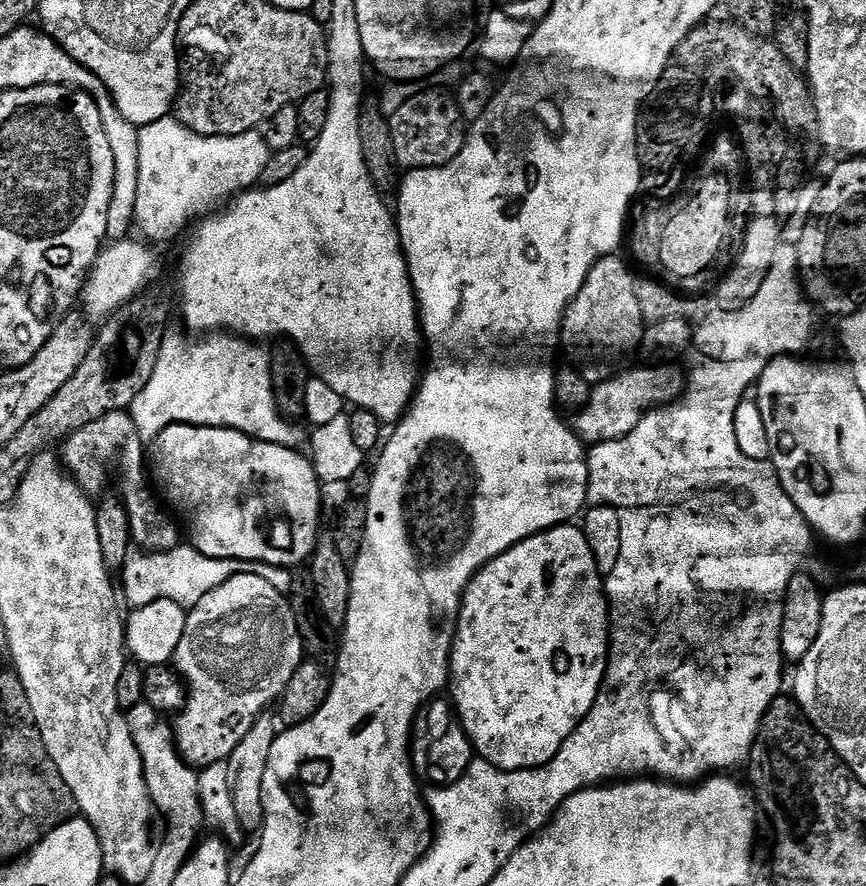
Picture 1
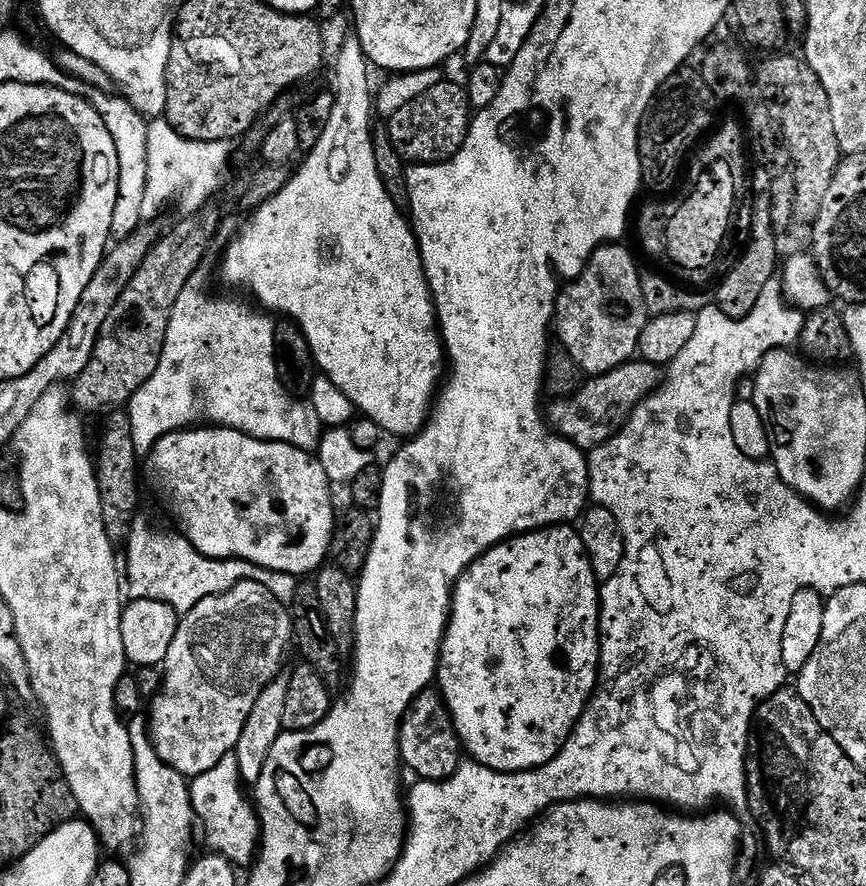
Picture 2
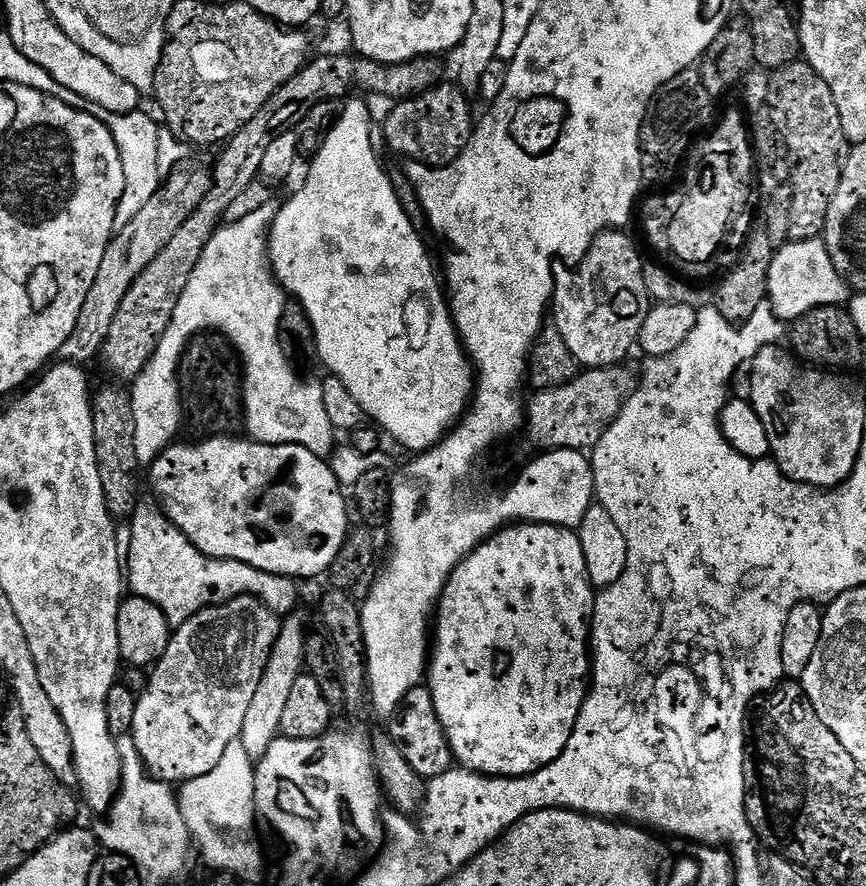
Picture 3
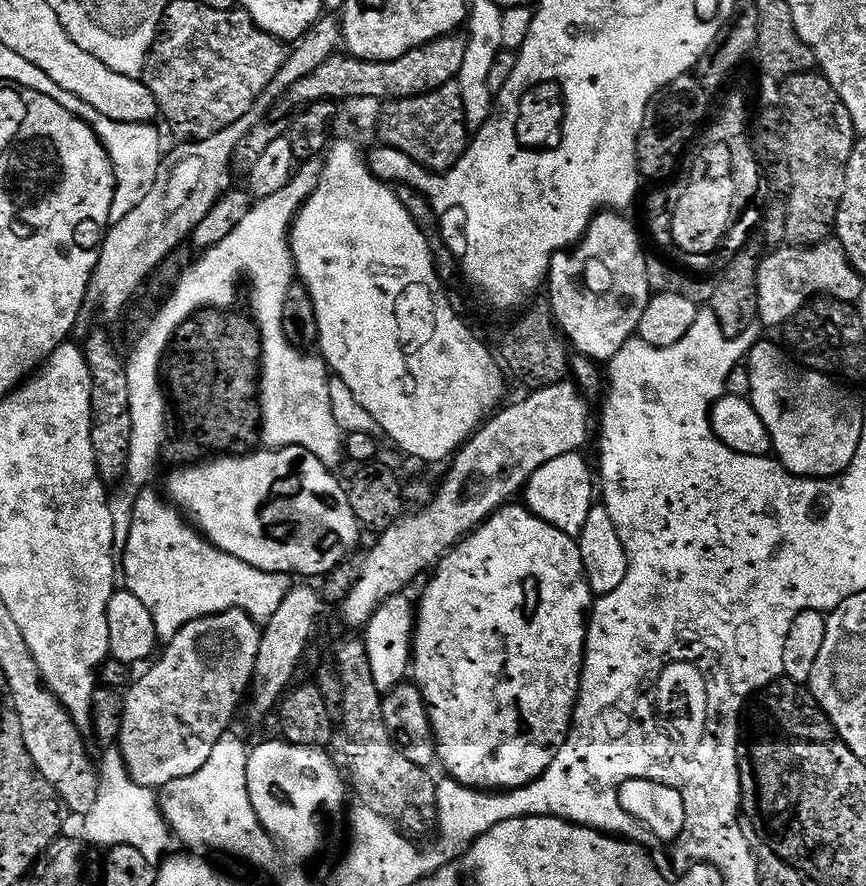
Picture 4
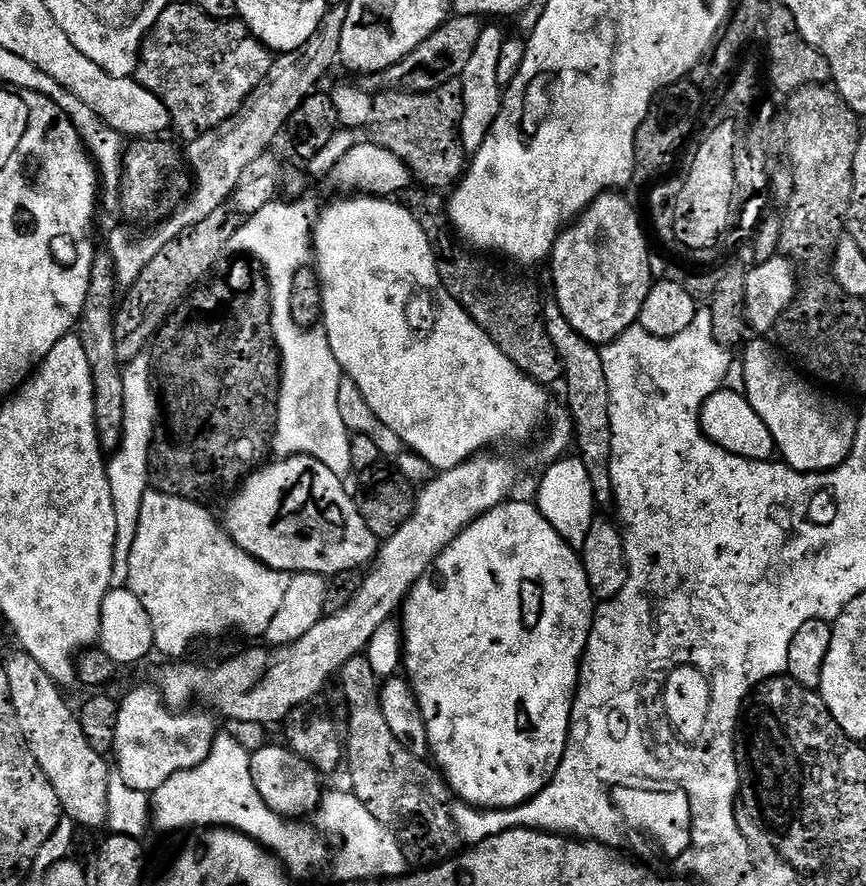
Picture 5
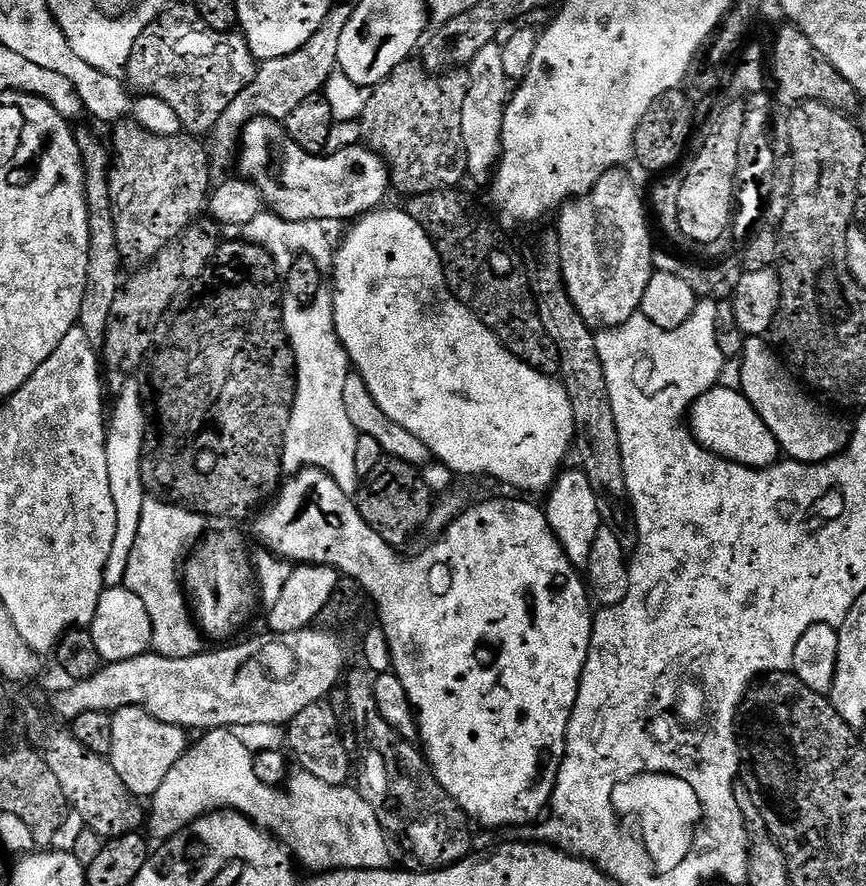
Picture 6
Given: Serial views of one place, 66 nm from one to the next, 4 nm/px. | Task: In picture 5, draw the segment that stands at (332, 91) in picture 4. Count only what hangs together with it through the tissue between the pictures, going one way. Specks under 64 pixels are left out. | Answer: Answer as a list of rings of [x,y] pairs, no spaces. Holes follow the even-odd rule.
[[[453,15],[445,20],[444,25],[426,42],[414,46],[406,58],[402,58],[394,66],[381,72],[370,72],[359,77],[358,87],[371,94],[381,92],[433,92],[439,88],[447,88],[459,81],[464,75],[466,65],[474,54],[474,46],[478,46],[478,38],[485,25],[479,16]],[[456,80],[456,81],[452,81]]]

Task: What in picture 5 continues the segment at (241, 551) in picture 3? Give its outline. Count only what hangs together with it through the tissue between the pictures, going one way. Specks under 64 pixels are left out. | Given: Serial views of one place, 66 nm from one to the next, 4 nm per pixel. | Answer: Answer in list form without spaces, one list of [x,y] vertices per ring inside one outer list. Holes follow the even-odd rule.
[[[288,460],[288,464],[280,464],[280,468],[272,468],[272,472],[254,477],[252,484],[244,487],[244,492],[236,495],[234,502],[226,505],[222,515],[223,527],[243,552],[251,554],[265,568],[272,568],[281,574],[335,574],[367,569],[376,559],[378,537],[372,533],[370,526],[366,526],[359,503],[353,493],[351,496],[344,489],[344,484],[345,481],[334,472],[320,468],[316,460]]]

